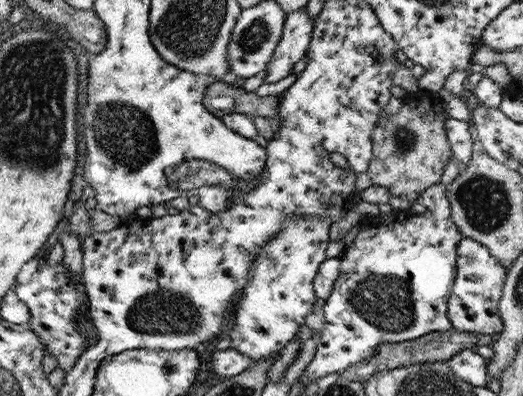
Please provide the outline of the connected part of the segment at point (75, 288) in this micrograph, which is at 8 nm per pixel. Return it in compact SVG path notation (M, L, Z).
M65 261L55 265L44 262L33 274L31 282L18 285L16 291L21 301L30 307L30 329L40 334L45 341L46 355L56 357L59 368L72 371L81 354L90 346L90 342L85 339L86 330L82 328L84 321L91 321L87 307L89 299L82 277L73 277L73 272L65 265Z

